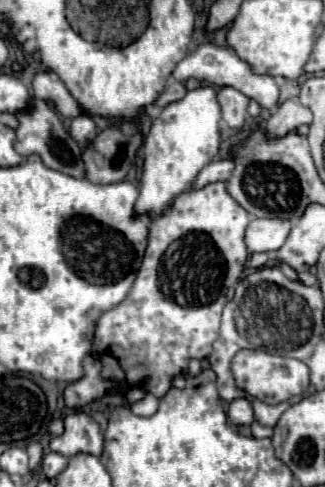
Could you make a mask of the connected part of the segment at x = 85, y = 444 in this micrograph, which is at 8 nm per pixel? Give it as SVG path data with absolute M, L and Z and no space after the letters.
M85 412L71 414L65 418L65 432L51 440L51 450L63 454L65 458L71 458L79 452L87 452L101 458L103 454L101 426Z

